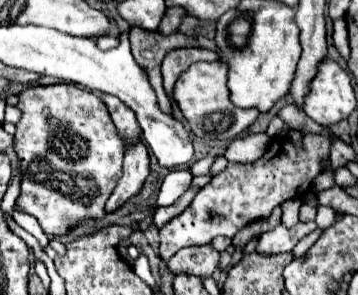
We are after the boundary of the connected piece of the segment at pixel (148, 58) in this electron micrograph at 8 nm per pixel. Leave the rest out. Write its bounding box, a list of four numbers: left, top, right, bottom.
[128,28,217,114]

